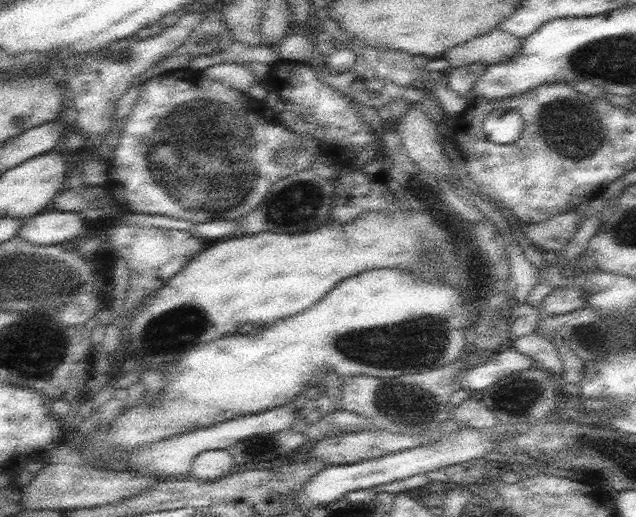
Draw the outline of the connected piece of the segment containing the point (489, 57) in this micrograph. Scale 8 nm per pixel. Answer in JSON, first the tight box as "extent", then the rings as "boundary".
{"extent":[445,27,524,68],"boundary":[[[497,27],[491,33],[481,35],[479,39],[453,47],[451,51],[445,53],[445,59],[453,68],[477,62],[487,65],[507,63],[519,53],[523,42],[524,38]]]}

